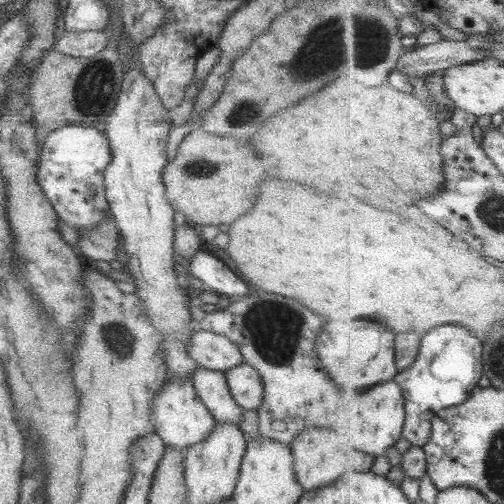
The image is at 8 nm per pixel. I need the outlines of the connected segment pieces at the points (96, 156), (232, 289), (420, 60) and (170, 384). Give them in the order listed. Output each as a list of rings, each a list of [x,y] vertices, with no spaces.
[[[67,125],[46,133],[37,160],[36,180],[58,217],[73,229],[97,226],[110,210],[105,200],[103,172],[111,162],[105,133],[95,127]]]
[[[203,248],[189,258],[189,266],[186,270],[197,278],[204,289],[213,293],[219,292],[219,294],[227,294],[227,296],[249,294],[248,283],[233,274],[221,259]]]
[[[443,40],[417,48],[406,49],[400,59],[398,69],[411,79],[425,78],[439,70],[447,71],[449,68],[482,61],[485,56],[469,42]]]
[[[166,378],[159,392],[155,392],[149,409],[151,409],[153,432],[164,442],[165,446],[175,446],[183,453],[189,446],[209,436],[211,430],[215,428],[216,420],[197,396],[190,378],[175,378],[175,380]]]

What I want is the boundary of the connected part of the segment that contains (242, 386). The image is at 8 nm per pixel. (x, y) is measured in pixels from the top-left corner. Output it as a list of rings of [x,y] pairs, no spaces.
[[[243,361],[223,371],[233,400],[244,410],[256,410],[263,398],[263,385],[255,368]]]

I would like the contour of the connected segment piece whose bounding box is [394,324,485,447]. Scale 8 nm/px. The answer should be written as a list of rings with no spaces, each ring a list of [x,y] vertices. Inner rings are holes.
[[[461,325],[439,326],[422,337],[417,361],[394,378],[405,396],[407,412],[403,437],[411,446],[423,447],[431,440],[432,420],[439,411],[469,400],[483,378],[484,350],[482,340]]]

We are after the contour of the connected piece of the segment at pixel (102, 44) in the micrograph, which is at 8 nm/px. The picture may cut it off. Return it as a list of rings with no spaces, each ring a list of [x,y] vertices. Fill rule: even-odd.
[[[103,31],[62,32],[53,49],[72,58],[88,58],[106,48],[108,35]]]

